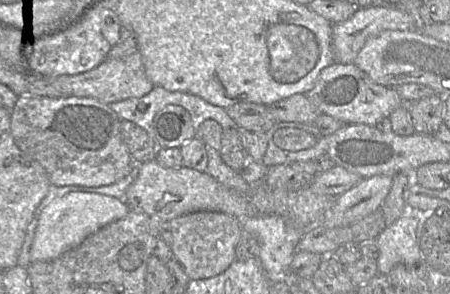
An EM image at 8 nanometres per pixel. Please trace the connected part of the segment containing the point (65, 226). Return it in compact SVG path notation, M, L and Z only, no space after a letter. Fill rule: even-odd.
M70 192L55 198L41 212L30 248L30 260L50 261L79 246L104 226L123 219L130 211L125 200L97 193Z

